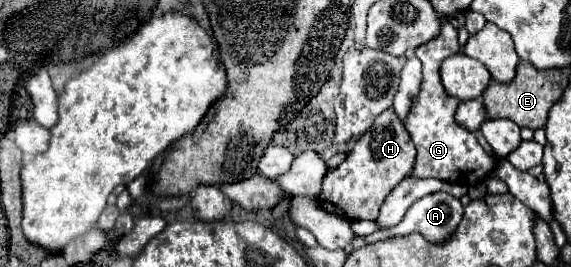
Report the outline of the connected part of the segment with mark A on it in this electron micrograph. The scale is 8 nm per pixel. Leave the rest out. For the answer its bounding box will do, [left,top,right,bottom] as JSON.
[364,192,463,244]

